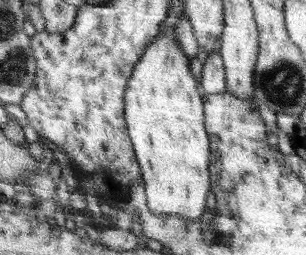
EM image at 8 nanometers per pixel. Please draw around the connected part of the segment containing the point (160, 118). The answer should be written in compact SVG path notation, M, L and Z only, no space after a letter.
M158 36L158 44L146 52L146 60L138 64L134 80L129 80L125 93L125 121L130 140L134 140L134 152L142 171L146 204L156 216L176 214L188 222L196 222L206 210L206 198L210 194L210 141L205 130L203 94L201 84L190 72L189 60L176 45L173 36Z

